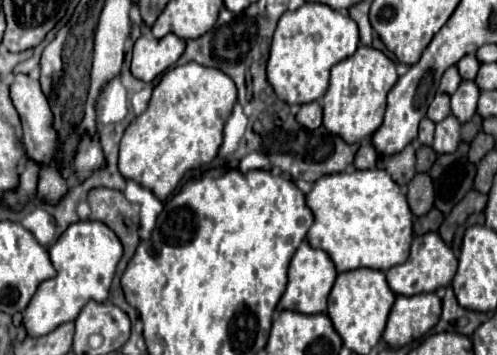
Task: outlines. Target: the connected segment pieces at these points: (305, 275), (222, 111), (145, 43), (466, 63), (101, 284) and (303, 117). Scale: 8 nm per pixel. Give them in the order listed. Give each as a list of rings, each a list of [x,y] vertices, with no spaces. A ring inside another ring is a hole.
[[[302,241],[302,245],[296,249],[290,269],[288,269],[288,287],[278,303],[278,309],[292,309],[300,313],[324,313],[328,305],[328,293],[336,281],[336,267],[330,259],[330,255],[322,249],[310,247],[308,241]]]
[[[194,61],[168,69],[162,75],[160,83],[154,87],[148,109],[128,125],[122,137],[118,169],[122,169],[122,175],[126,179],[134,179],[142,187],[148,187],[160,201],[166,201],[186,171],[210,163],[218,155],[218,149],[224,139],[222,129],[232,113],[234,103],[236,103],[236,85],[220,69],[204,67]]]
[[[168,33],[162,39],[140,37],[134,43],[132,53],[132,73],[150,83],[158,75],[162,75],[168,67],[172,67],[186,49],[186,41],[174,33]]]
[[[466,55],[466,57],[462,57],[462,59],[458,61],[458,71],[460,71],[460,75],[462,75],[464,79],[470,79],[470,81],[476,79],[478,69],[480,69],[480,63],[478,63],[476,55]]]
[[[78,221],[70,225],[50,249],[50,259],[58,275],[38,287],[24,313],[24,327],[28,335],[40,337],[54,331],[62,323],[74,321],[82,307],[92,299],[106,301],[120,257],[122,243],[116,233],[102,221]]]
[[[312,101],[312,103],[304,103],[300,107],[300,111],[296,113],[298,121],[302,125],[306,125],[308,129],[316,129],[322,125],[322,105],[318,101]]]

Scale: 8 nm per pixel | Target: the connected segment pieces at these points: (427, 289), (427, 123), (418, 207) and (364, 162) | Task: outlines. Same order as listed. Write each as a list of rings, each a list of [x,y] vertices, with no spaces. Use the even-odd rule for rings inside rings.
[[[430,231],[430,233],[424,233],[424,235],[414,237],[408,261],[402,263],[402,265],[396,265],[392,269],[388,269],[386,271],[386,279],[388,279],[390,289],[396,295],[432,293],[438,287],[446,287],[452,281],[452,277],[456,273],[456,267],[458,267],[458,259],[452,253],[452,247],[448,243],[444,243],[442,237],[436,231]]]
[[[424,117],[424,119],[420,121],[418,141],[420,141],[422,145],[432,145],[432,141],[434,141],[434,121],[432,121],[432,119]]]
[[[416,173],[408,183],[408,203],[414,215],[424,215],[434,205],[434,185],[428,173]]]
[[[362,143],[360,149],[356,151],[354,157],[354,167],[356,169],[372,169],[378,161],[378,153],[374,151],[374,147],[370,143]]]

